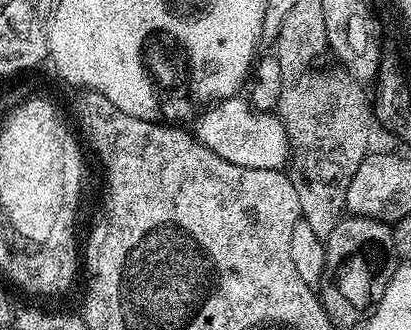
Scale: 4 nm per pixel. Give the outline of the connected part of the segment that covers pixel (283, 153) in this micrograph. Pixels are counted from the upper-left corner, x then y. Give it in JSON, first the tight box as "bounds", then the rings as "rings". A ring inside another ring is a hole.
{"bounds":[193,96,291,170],"rings":[[[243,96],[224,98],[216,101],[199,118],[199,123],[193,126],[195,139],[205,148],[217,152],[221,160],[229,160],[229,164],[241,164],[241,168],[265,168],[266,170],[283,170],[288,165],[291,153],[291,141],[287,138],[287,129],[278,113],[257,110]]]}

